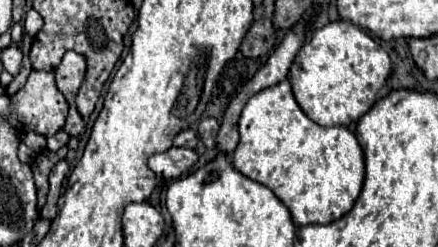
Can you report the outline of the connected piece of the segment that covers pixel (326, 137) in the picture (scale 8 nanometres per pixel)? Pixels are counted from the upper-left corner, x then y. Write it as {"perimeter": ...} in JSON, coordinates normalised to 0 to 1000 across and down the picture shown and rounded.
{"perimeter":[[[660,320],[564,409],[546,482],[546,547],[532,676],[614,757],[660,846],[674,911],[747,911],[801,854],[833,717],[833,644],[815,555],[792,514],[733,514],[710,490],[678,425]]]}

